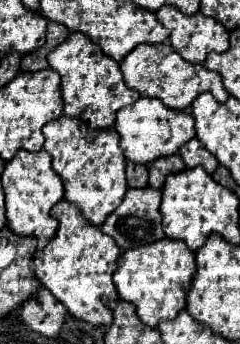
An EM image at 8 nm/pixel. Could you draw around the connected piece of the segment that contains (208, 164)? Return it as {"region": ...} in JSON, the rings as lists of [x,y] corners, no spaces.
{"region":[[[194,137],[194,139],[190,139],[186,145],[182,145],[180,147],[180,151],[178,151],[178,155],[184,159],[184,163],[186,163],[186,167],[204,167],[208,173],[214,173],[216,171],[216,167],[218,167],[218,161],[216,161],[216,157],[212,155],[212,153],[208,153],[206,149],[204,149],[204,145]]]}

